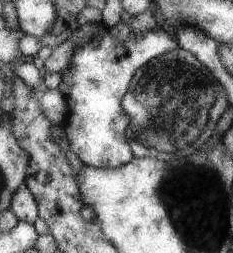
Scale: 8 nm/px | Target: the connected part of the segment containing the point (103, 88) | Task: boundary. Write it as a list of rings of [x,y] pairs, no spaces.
[[[102,24],[102,33],[98,33],[90,43],[78,47],[74,51],[70,67],[61,74],[61,83],[57,87],[68,100],[70,115],[66,125],[66,135],[70,139],[71,150],[80,157],[86,166],[97,168],[119,168],[128,165],[134,159],[136,152],[127,137],[132,116],[125,109],[124,100],[128,98],[130,83],[138,70],[149,64],[150,61],[179,48],[179,41],[175,34],[157,27],[148,33],[133,33],[124,41],[108,34],[109,29]]]

